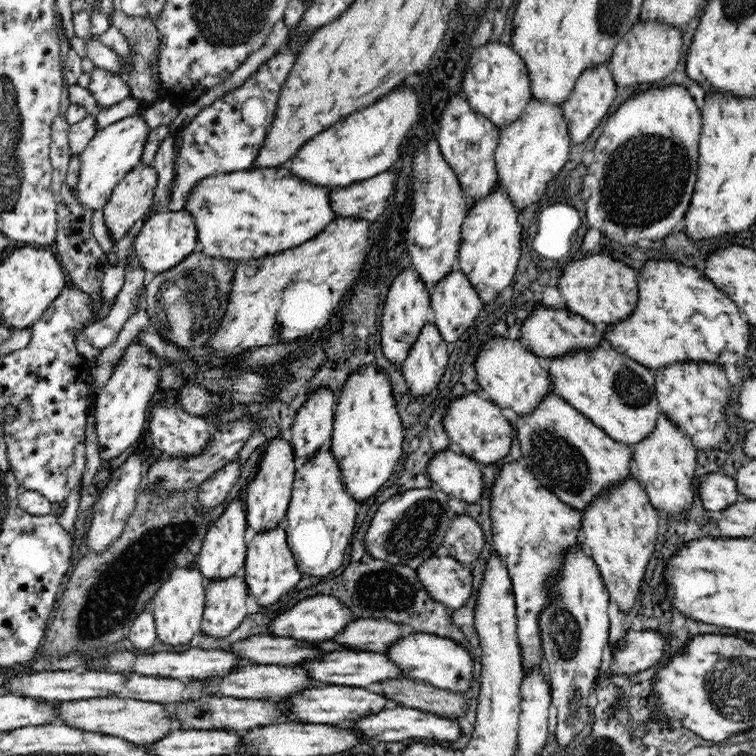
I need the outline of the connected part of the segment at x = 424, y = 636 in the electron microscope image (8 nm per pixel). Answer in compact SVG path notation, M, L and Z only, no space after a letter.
M410 633L387 650L388 659L406 673L409 678L422 680L437 688L461 695L471 688L473 682L473 660L466 647L451 638L430 633Z

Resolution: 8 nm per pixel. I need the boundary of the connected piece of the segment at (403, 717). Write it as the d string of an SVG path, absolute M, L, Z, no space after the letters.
M397 706L393 709L381 710L378 714L366 716L358 722L358 731L364 733L369 740L381 742L412 742L417 739L434 740L438 744L454 744L462 735L463 729L458 720L448 717L441 717L431 712L416 710L404 706Z

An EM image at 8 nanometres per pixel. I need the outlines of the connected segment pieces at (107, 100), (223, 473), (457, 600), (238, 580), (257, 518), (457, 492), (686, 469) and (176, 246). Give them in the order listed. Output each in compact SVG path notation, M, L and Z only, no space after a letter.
M98 67L91 72L91 80L87 88L100 110L114 106L131 96L130 87L126 85L124 77Z
M232 460L221 470L210 474L201 485L199 485L198 500L203 508L214 508L220 502L224 502L226 494L234 488L238 482L244 462Z
M450 556L427 558L418 567L418 578L432 598L451 610L462 608L472 594L470 566Z
M242 576L206 580L205 606L201 620L202 635L224 640L246 618L248 587Z
M278 435L268 442L262 454L260 470L254 479L243 491L243 500L246 507L246 525L252 528L255 534L269 531L283 525L287 508L290 504L294 476L294 449L288 440L288 435Z
M448 449L436 453L429 462L428 475L435 488L470 504L476 504L485 497L480 464L468 455L456 454Z
M661 412L654 430L639 443L632 446L631 475L646 491L650 504L656 512L664 511L674 520L684 520L690 512L696 490L692 487L697 480L695 473L698 462L697 448L664 413Z
M170 210L156 214L148 219L137 234L134 241L134 251L140 264L148 270L150 275L170 270L176 266L178 262L182 262L186 257L198 250L198 231L196 221L192 217L192 213L188 210L180 210L179 212L172 212Z

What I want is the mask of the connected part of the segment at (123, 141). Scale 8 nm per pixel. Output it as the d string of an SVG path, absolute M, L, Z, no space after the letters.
M139 114L136 116L120 119L118 122L113 122L110 126L99 130L92 140L87 144L84 152L80 155L80 182L76 186L76 201L84 206L84 209L103 210L108 203L112 192L116 186L122 182L131 170L141 164L141 158L145 147L146 139L149 137L151 128L148 123Z

